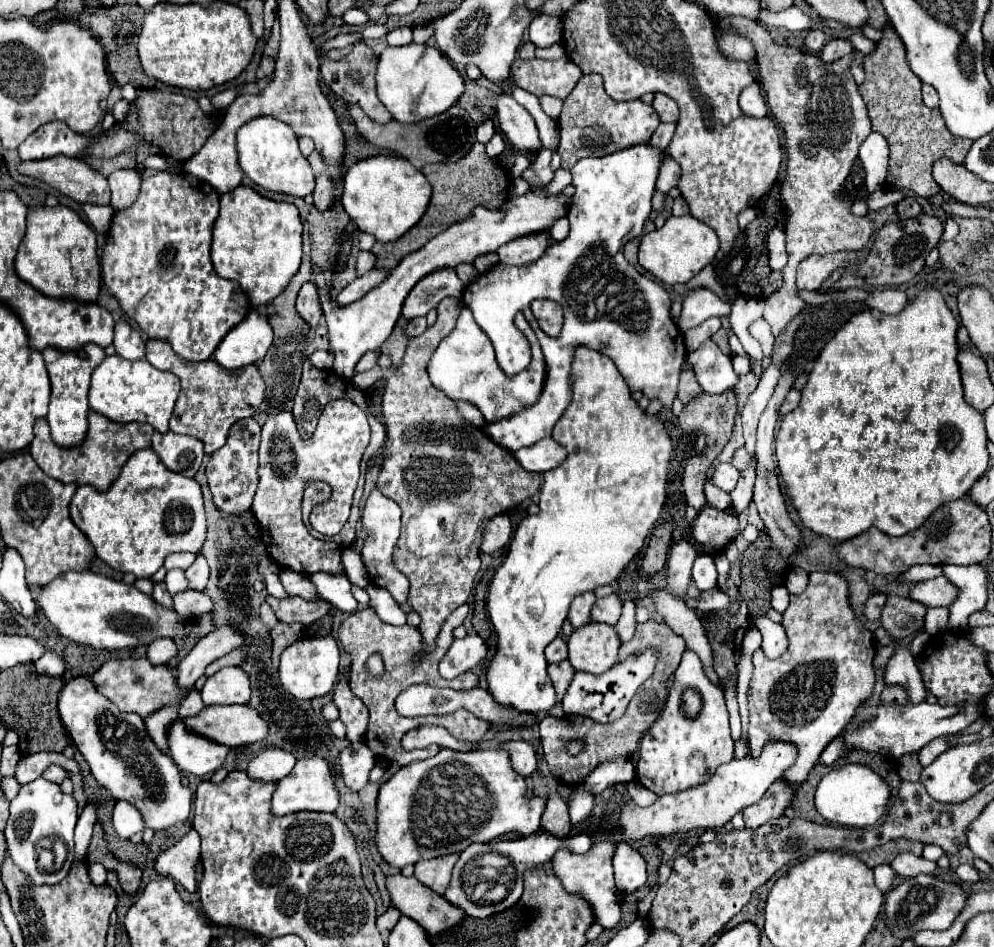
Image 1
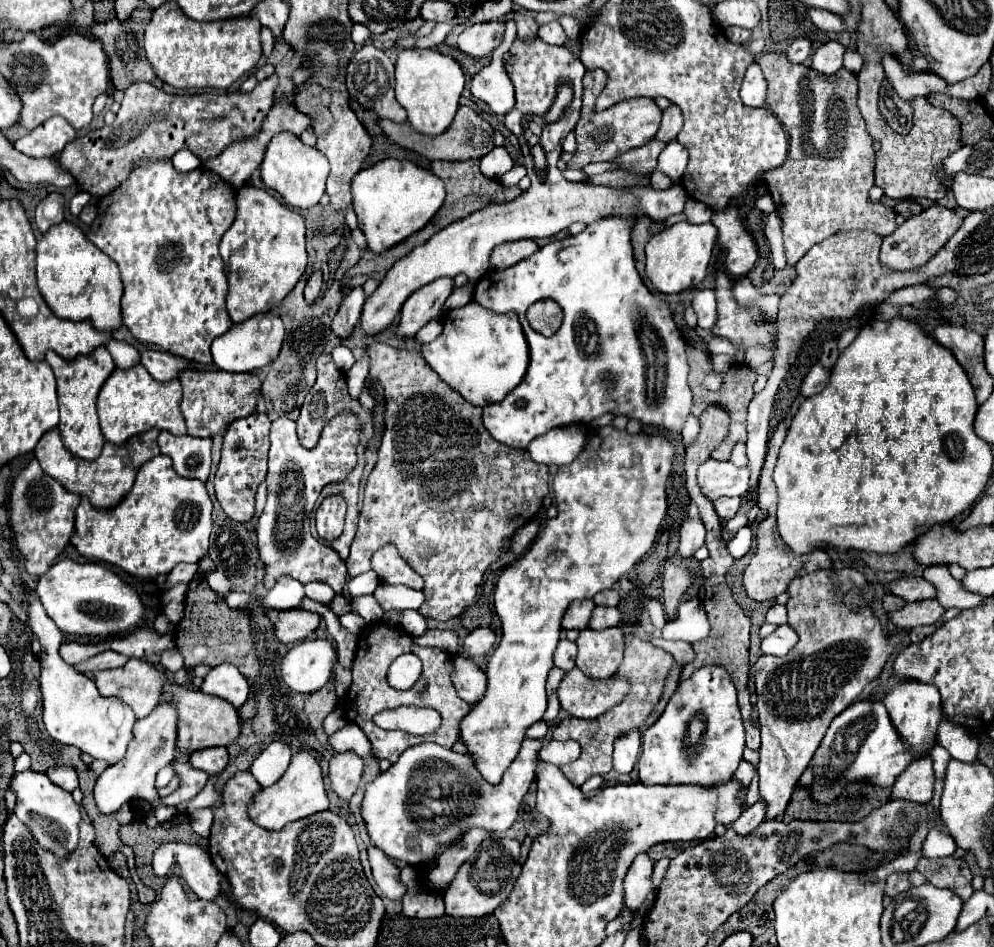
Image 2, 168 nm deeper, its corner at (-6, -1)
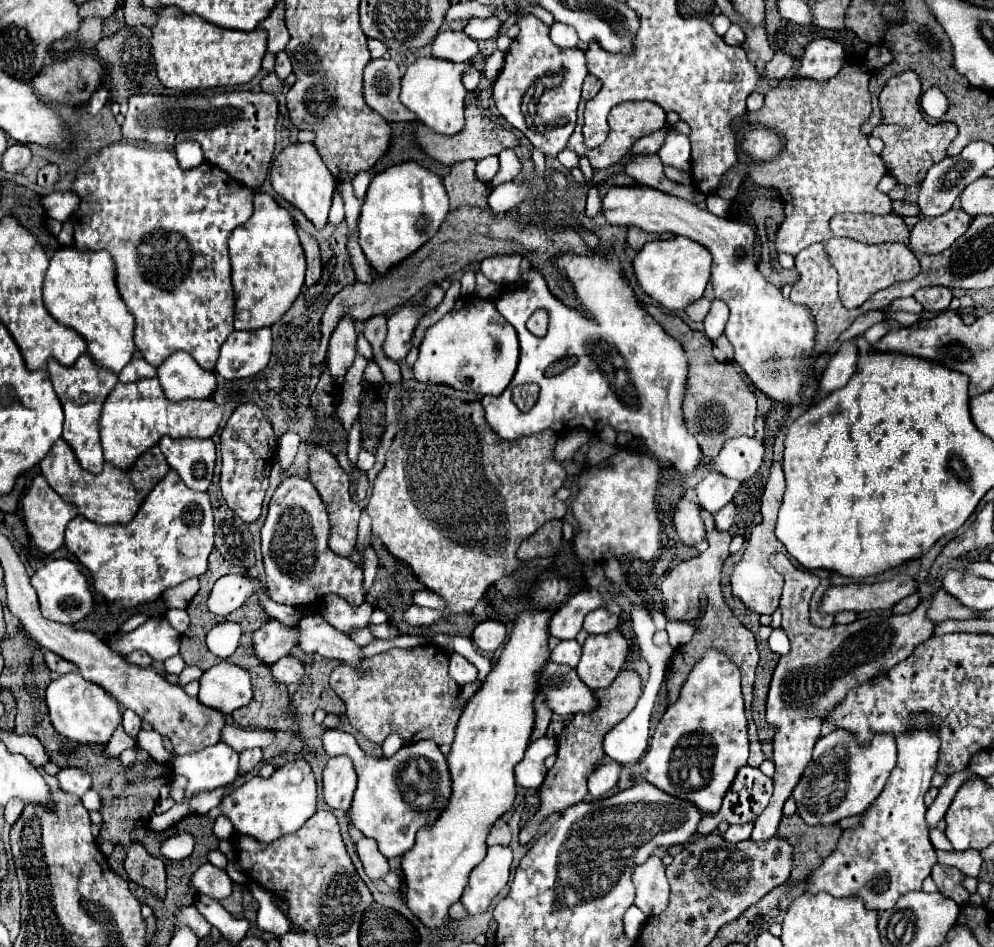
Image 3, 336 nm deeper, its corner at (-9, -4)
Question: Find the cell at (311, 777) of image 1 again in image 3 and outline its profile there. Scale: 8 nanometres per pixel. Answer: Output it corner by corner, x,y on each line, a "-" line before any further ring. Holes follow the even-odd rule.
296,759
278,767
268,779
252,777
250,781
242,783
206,816
215,820
218,815
224,815
232,821
234,833
254,837
260,843
272,843
274,839
280,839
302,827
302,823
308,821
308,817
312,817
314,813
316,813
316,779
310,771
310,765
304,759

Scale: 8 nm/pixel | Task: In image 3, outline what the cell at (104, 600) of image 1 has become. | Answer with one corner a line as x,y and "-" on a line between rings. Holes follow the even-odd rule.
68,559
48,561
46,565
42,565
40,569
36,569
32,573
30,583
38,593
38,603
40,603
42,615
50,621
74,625
80,619
84,619
88,613
94,611
94,601
92,601
92,593
90,593
90,587
88,587
88,579

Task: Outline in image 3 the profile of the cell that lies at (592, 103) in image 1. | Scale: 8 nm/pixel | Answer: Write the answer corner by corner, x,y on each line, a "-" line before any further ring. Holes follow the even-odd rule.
588,75
588,77
584,79
582,99
580,99
580,107
578,107
578,123
576,123
574,133
572,133
570,139
568,139
568,145
566,145
566,147
568,147
570,151
574,151
576,155
588,157
592,169
608,169
608,167
616,165
616,163
630,151
630,147
632,147
634,141
638,141
640,137
650,135
650,133
660,131
660,129
666,127
666,113
664,113
664,109
662,109
660,105
650,103
650,101
630,101
630,103
620,103
620,105
614,105
612,111
610,111
610,115
608,115
608,123
610,123
608,139
606,139
598,149
588,149
588,147
584,145
584,141
582,141
582,113
584,113
586,101
590,101
592,97
596,97
600,89
602,89
602,83
600,83
598,77

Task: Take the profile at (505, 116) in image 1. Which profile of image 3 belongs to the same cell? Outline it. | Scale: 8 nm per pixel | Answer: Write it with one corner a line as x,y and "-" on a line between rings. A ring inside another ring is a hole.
468,65
464,75
462,75
462,83
468,91
474,91
478,87
478,81
480,81
480,71
474,67
474,65

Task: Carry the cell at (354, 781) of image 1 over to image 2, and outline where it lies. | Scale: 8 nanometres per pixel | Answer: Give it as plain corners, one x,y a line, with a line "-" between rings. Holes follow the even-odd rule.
339,752
329,760
331,786
343,800
351,800
355,794
363,776
363,768
365,762
355,752

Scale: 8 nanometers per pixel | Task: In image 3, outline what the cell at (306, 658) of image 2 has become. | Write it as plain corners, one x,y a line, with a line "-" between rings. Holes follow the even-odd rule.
286,655
280,661
272,663
270,671
272,671
274,683
282,683
282,685
300,683
304,679
304,665
292,655

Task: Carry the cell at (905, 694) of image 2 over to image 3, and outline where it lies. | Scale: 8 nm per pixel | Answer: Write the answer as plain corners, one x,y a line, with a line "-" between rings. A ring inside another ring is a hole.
918,715
922,729
912,729
898,737
898,763
878,799
866,809
860,823
842,831
836,849
824,863
808,875
808,893
826,891
834,897
858,897
868,909
886,911
896,905
900,895
920,891
922,881
936,865
936,849
928,839
924,793
936,769
940,739
932,733
928,715

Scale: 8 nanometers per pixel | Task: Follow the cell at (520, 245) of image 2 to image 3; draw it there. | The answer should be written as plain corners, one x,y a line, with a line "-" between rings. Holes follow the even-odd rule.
496,255
482,261
480,271
494,283
510,285
520,275
520,255

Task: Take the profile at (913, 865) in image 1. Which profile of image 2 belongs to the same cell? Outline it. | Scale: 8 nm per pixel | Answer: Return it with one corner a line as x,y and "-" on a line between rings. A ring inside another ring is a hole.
921,858
915,866
917,872
921,872
927,882
933,882
937,888
949,888
953,890
957,896
961,896
963,900
969,900
969,896
973,894
973,874
967,868
965,860
961,858

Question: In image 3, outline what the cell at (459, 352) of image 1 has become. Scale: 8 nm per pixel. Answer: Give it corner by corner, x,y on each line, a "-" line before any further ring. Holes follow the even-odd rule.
478,295
458,297
452,311
448,311
438,323
426,329
426,335
418,347
418,361
414,363
414,379
420,383
448,385
458,391
470,391
478,395
500,395
512,381
518,367
518,335
514,327
496,311
492,299
482,299

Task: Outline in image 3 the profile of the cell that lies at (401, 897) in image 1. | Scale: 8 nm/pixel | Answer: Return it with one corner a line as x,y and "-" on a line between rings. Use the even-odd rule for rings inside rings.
368,837
358,839
356,841
356,853
358,853
362,867
370,879
382,879
390,871
388,859
380,853
374,839
368,839

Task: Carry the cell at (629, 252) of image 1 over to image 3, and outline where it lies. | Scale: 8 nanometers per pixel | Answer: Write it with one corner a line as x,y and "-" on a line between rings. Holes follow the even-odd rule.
630,227
626,241
628,241
628,245
630,245
634,251
640,251
640,249
644,247
644,243
648,243
648,241
652,241
652,239
658,239
658,237
660,237
660,235
656,235
656,233
646,233
646,231
640,231
640,229
636,229
636,227

